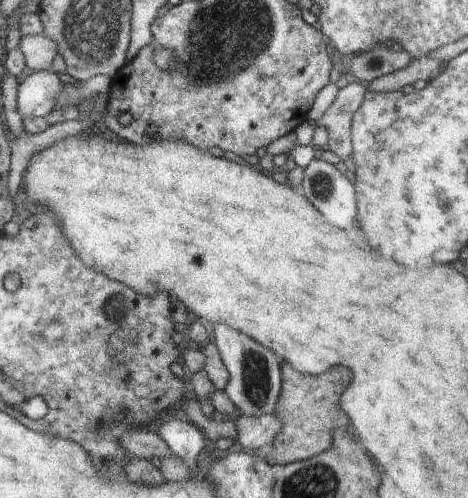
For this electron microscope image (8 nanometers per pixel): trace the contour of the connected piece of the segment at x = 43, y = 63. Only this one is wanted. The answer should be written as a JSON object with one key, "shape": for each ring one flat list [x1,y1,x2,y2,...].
{"shape":[[44,35,23,36,19,47,25,64,34,71,47,71,56,58,56,43]]}

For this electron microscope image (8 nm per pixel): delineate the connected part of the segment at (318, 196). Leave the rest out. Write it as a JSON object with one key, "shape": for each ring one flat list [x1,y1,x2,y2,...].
{"shape":[[314,157,311,163,303,168,299,191,308,199,308,202,316,206,316,210,320,210,320,214,326,218,328,224,338,226,338,228,348,228,356,224,355,188,345,174,336,169,335,165]]}

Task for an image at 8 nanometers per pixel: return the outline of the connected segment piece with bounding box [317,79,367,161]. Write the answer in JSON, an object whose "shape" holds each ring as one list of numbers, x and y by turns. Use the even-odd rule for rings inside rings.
{"shape":[[351,79,350,83,339,88,334,102,328,107,317,122,317,128,328,131,329,150,341,160,351,157,351,122,354,113,366,96,366,84]]}

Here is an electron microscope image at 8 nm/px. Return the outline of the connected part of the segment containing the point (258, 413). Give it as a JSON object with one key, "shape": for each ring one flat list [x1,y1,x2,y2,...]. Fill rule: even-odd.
{"shape":[[214,325,214,344,218,347,222,362,229,372,227,385,224,387,226,396,247,417,261,417,273,413,281,393,281,368,278,356,274,356,268,348,258,344,256,340,240,334,234,328]]}

